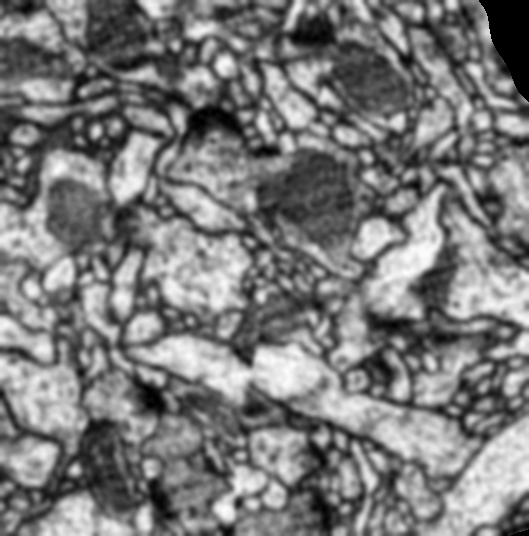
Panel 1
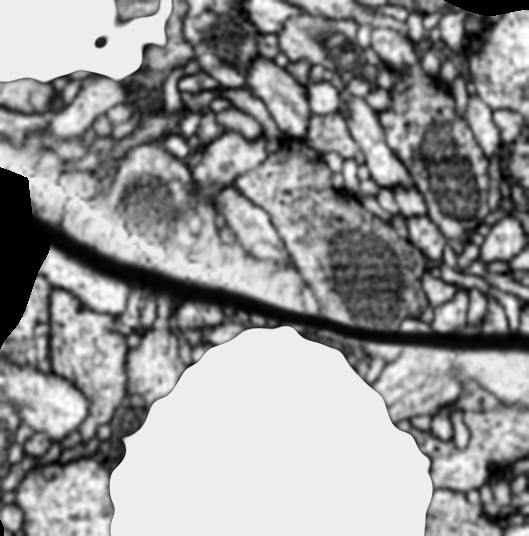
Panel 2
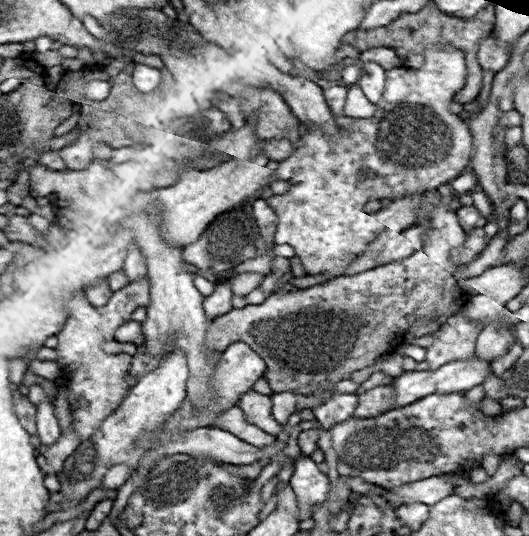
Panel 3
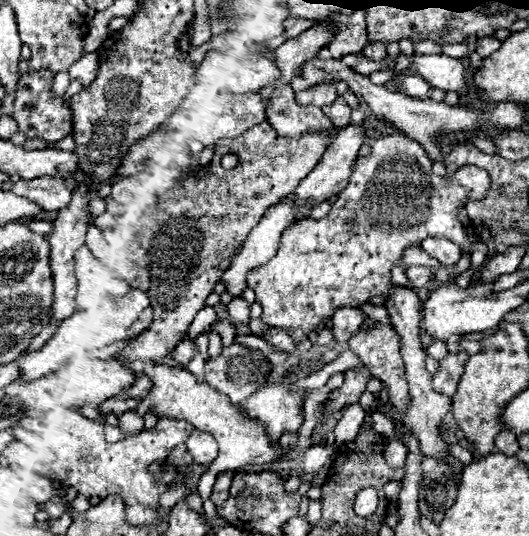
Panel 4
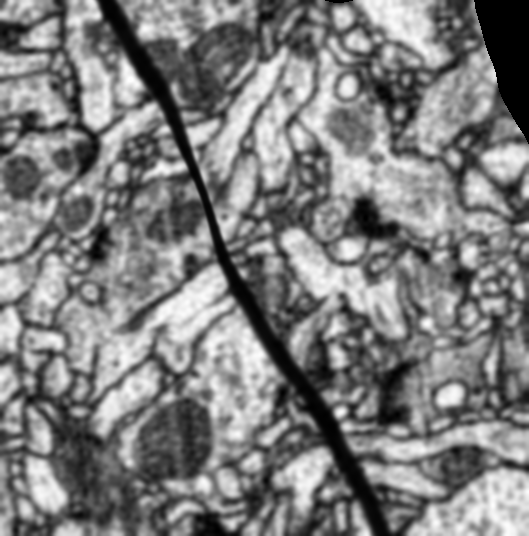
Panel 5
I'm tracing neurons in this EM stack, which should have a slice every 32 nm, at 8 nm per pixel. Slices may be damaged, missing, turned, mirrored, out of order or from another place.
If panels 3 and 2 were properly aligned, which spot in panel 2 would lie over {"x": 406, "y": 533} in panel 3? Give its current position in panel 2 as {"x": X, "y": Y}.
{"x": 525, "y": 125}

